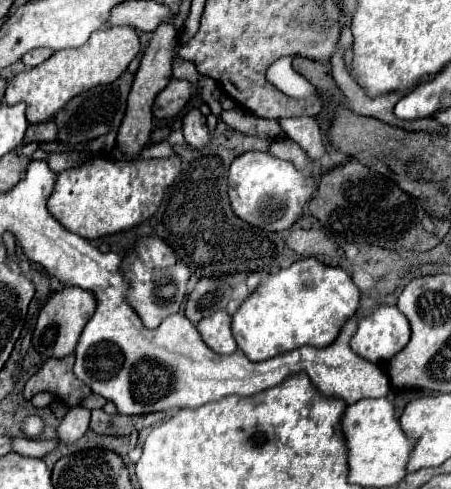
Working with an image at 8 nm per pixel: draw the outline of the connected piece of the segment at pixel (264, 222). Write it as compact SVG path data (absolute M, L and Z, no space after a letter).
M259 151L243 153L231 163L229 169L227 193L235 215L267 231L289 229L301 215L301 209L311 199L313 191L315 191L313 177L309 177L305 171L297 171L291 163L269 153Z

